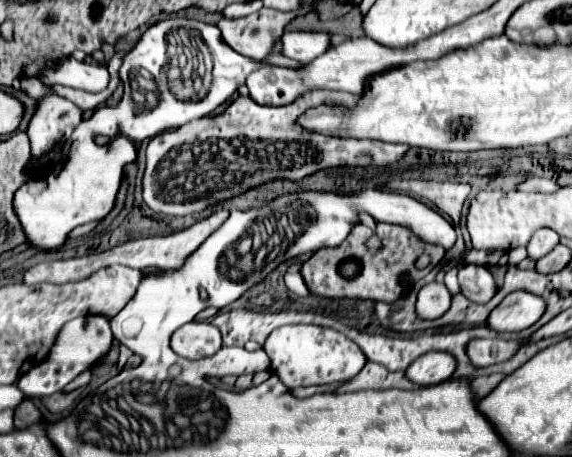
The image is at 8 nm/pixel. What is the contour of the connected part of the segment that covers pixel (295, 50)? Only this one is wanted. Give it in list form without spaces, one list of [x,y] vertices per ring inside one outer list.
[[[285,31],[283,53],[299,63],[311,63],[331,47],[331,35],[325,31]]]

